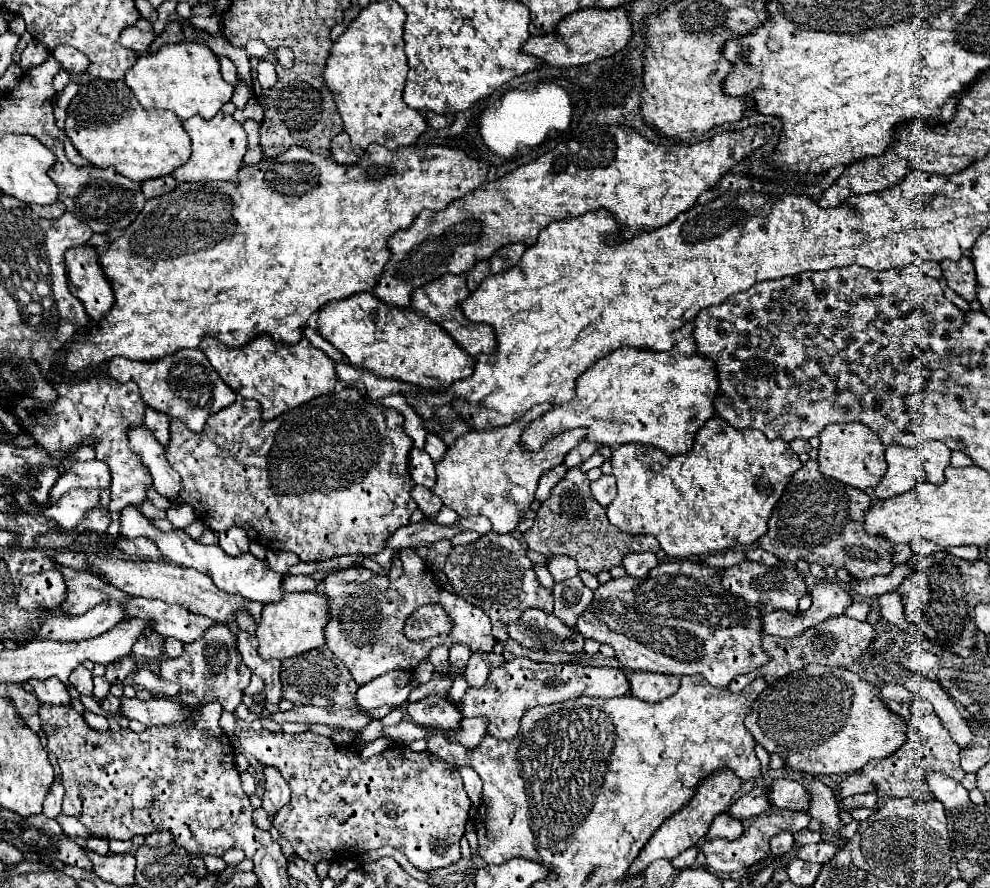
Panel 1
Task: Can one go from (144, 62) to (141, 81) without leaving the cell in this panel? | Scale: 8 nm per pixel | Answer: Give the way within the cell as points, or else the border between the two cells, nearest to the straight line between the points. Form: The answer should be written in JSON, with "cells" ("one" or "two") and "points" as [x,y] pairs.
{"cells":"one","points":[[142,72]]}

